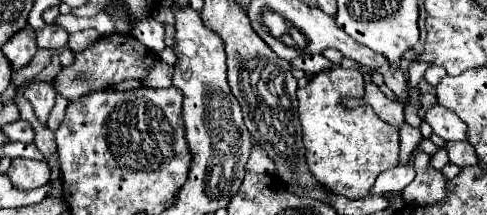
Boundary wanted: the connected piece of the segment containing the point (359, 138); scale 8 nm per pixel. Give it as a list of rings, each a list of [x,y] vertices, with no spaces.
[[[341,66],[329,68],[315,74],[307,86],[297,88],[305,158],[315,180],[327,190],[347,198],[363,198],[369,196],[371,186],[381,172],[397,166],[399,132],[391,124],[379,120],[367,104],[343,108],[343,96],[363,96],[363,74],[359,70]]]

